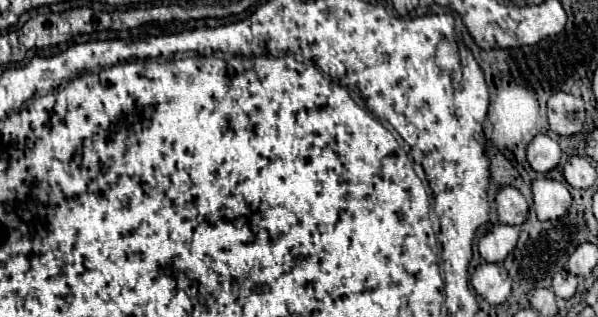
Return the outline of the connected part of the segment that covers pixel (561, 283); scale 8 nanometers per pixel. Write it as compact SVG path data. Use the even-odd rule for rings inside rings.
M558 271L552 277L552 289L562 299L570 299L576 293L576 287L578 287L578 277L570 275L568 271Z

